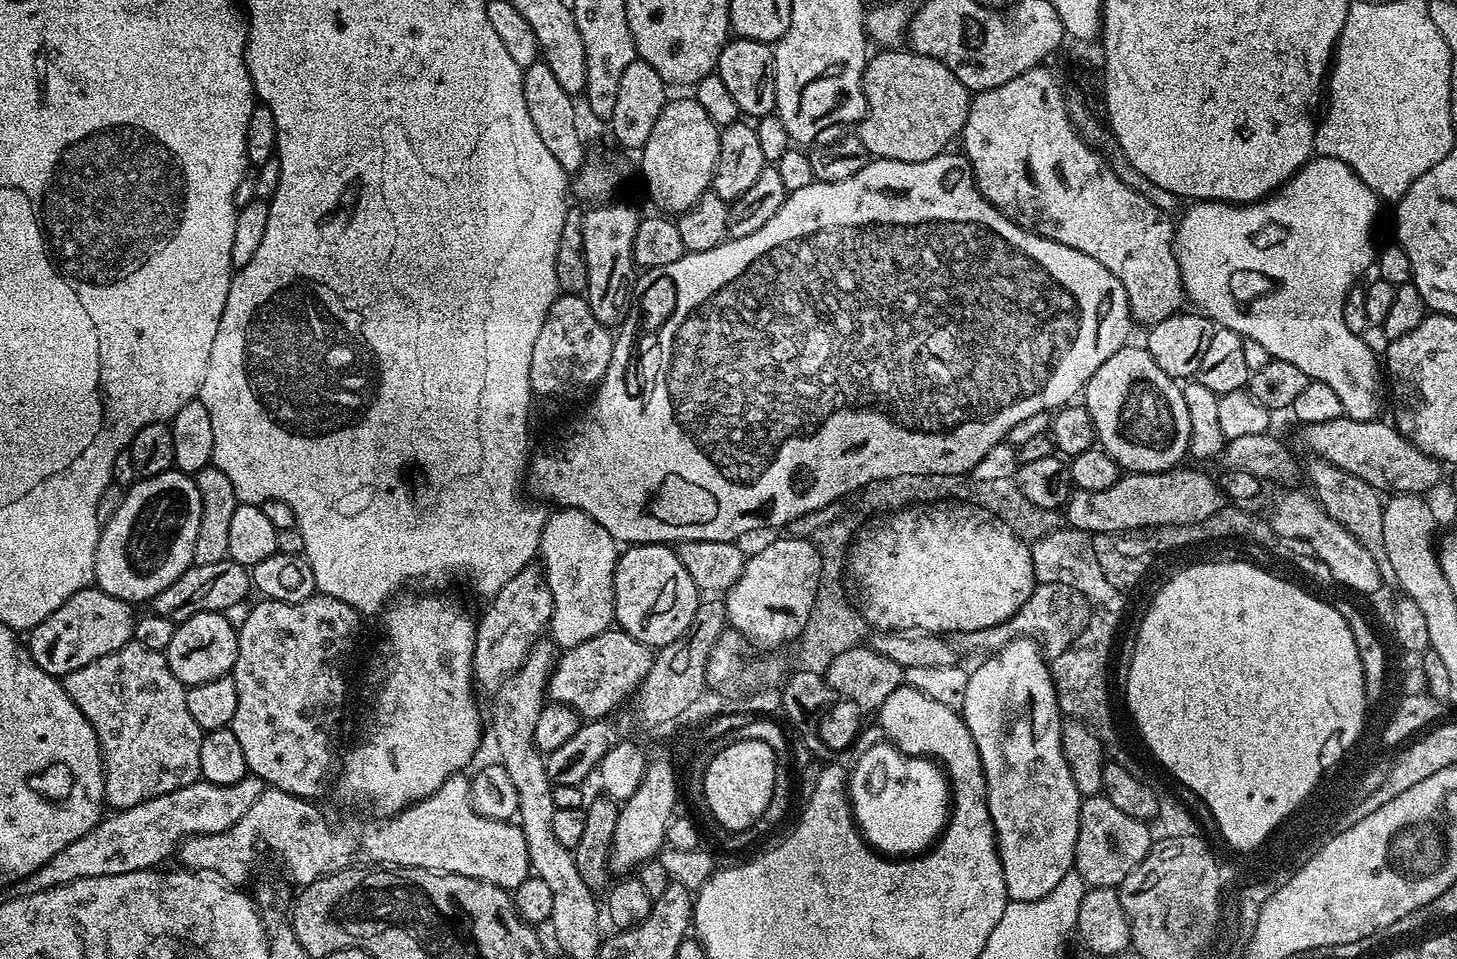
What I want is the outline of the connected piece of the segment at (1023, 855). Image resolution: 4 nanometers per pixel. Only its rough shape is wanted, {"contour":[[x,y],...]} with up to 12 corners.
{"contour":[[1039,643],[968,673],[1009,899],[1075,865],[1082,797]]}

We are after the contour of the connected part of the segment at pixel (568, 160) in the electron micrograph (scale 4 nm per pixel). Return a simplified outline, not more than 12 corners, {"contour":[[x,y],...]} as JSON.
{"contour":[[543,62],[522,98],[538,138],[569,174],[586,162],[573,97]]}

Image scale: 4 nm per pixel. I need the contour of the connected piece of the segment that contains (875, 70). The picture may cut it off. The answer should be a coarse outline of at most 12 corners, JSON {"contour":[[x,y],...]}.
{"contour":[[880,50],[864,67],[869,157],[928,162],[970,93],[942,62]]}

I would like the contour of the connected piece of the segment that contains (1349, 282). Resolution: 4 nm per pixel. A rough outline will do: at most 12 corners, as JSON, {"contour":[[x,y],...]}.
{"contour":[[1313,155],[1174,224],[1187,303],[1344,415],[1381,415],[1342,306],[1378,198]]}

